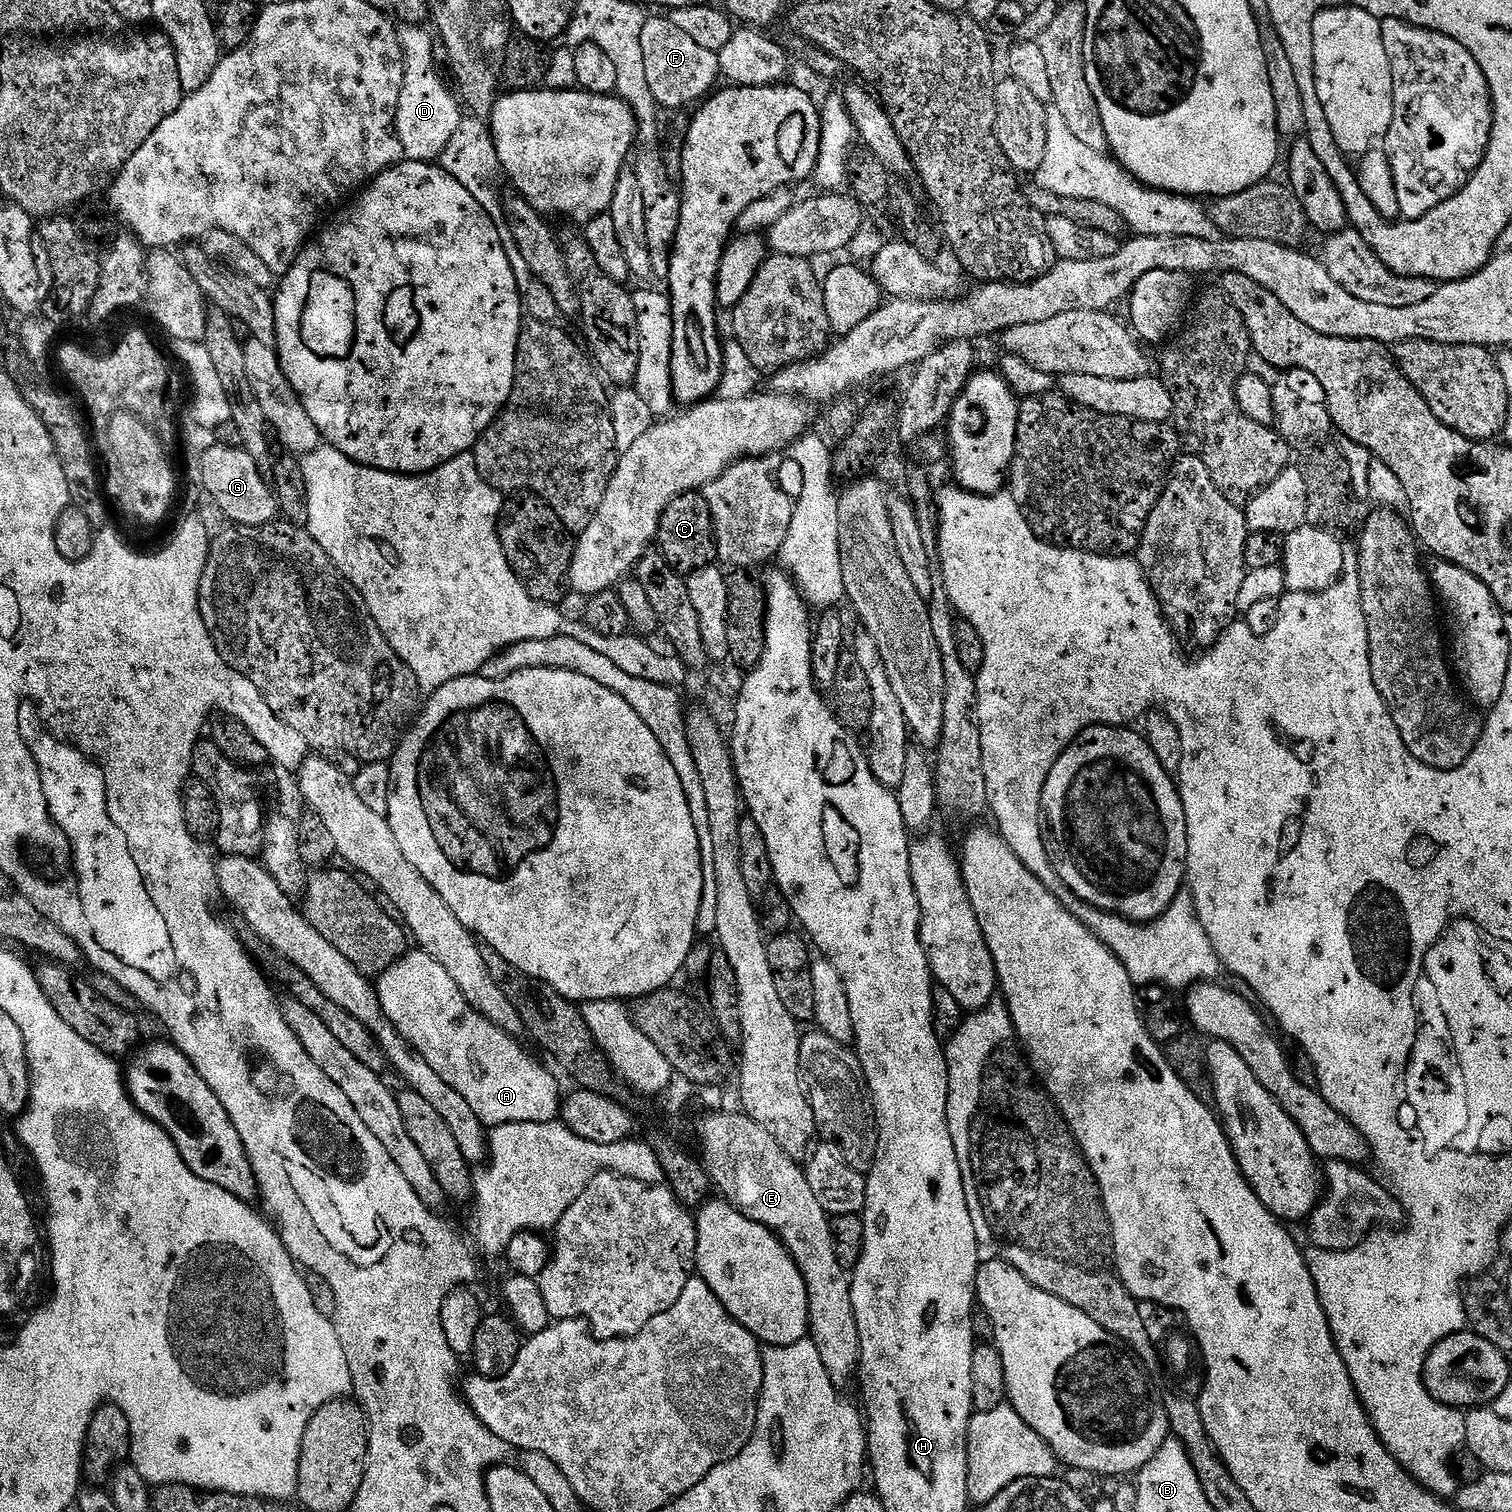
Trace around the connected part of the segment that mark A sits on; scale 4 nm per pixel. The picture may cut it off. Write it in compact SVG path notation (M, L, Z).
M412 950L405 951L398 962L390 965L385 972L379 973L374 987L386 1018L400 1031L400 1037L408 1041L422 1058L426 1058L426 1062L430 1062L430 1066L434 1066L434 1070L438 1070L440 1077L450 1086L454 1086L454 1090L458 1090L458 1094L462 1094L462 1098L466 1098L466 1102L470 1102L470 1106L474 1109L474 1114L478 1114L478 1118L486 1126L513 1124L514 1122L551 1124L561 1115L562 1092L560 1096L560 1084L556 1081L555 1074L550 1069L543 1068L540 1064L535 1064L532 1061L531 1054L519 1044L521 1041L517 1037L502 1031L494 1022L490 1022L482 1014L478 1014L478 1010L474 1010L474 1006L470 1006L470 1002L466 1002L466 998L462 996L462 990L458 990L458 985L454 982L454 978L450 978L450 974L446 974L446 970L442 970L442 966L438 966L438 962L434 962L434 958L430 958L430 954L419 950L413 950L413 952Z

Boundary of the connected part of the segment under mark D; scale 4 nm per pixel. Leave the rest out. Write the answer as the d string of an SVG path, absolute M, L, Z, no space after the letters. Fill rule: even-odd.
M407 23L399 29L400 45L404 48L404 85L396 111L396 136L402 142L402 150L407 159L436 162L450 146L454 134L458 134L462 104L457 97L457 101L452 97L451 90L436 73L436 56L432 53L434 36L426 29L419 24Z

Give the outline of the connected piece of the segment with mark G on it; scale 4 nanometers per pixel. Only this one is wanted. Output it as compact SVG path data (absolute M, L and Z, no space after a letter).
M216 444L199 453L202 460L202 479L205 490L218 502L220 510L233 525L262 526L277 519L280 504L268 485L269 477L260 472L256 460L243 447L231 448L228 444Z

